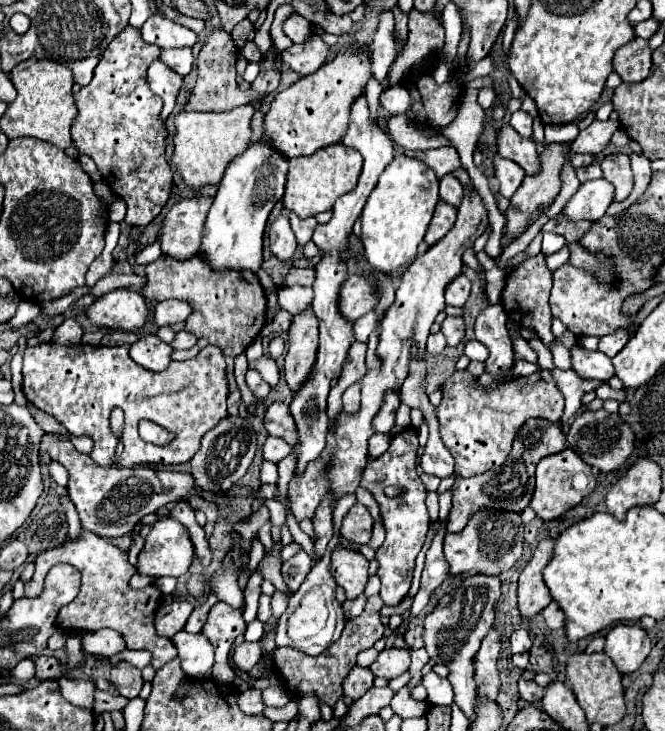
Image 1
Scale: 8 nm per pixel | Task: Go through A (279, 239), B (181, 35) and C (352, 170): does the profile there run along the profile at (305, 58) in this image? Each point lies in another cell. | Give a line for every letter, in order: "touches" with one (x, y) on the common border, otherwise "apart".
A: apart
B: apart
C: apart

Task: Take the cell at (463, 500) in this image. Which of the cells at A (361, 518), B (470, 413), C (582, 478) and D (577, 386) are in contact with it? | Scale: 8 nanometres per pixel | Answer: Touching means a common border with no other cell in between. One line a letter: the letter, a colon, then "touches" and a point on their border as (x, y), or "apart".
A: apart
B: touches (511, 445)
C: touches (534, 472)
D: touches (563, 426)

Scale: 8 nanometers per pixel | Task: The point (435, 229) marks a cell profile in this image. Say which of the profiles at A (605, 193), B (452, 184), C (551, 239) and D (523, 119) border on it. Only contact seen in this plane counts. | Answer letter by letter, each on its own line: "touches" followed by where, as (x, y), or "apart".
A: apart
B: touches (447, 202)
C: apart
D: apart

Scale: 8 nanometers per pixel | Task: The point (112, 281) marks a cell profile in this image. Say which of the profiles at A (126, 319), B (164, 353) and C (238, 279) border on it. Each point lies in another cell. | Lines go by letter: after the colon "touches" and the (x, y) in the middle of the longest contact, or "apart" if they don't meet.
A: touches (119, 287)
B: apart
C: touches (144, 283)

